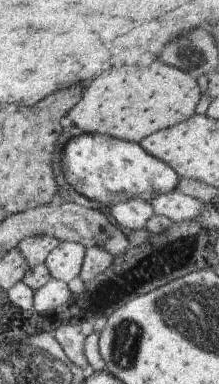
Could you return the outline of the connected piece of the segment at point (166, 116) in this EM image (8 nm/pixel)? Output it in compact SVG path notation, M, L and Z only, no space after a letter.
M160 60L152 62L148 68L122 66L120 70L112 68L94 78L86 88L84 98L70 110L70 120L65 121L76 124L84 133L105 134L141 143L147 136L194 116L201 94L190 74Z

